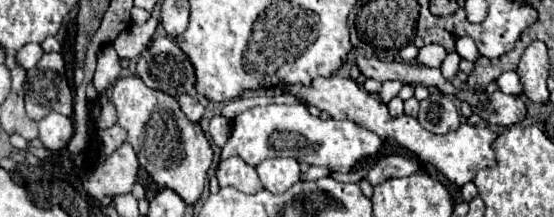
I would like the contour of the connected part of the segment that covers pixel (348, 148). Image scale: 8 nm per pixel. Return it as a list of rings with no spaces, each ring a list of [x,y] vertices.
[[[264,105],[264,107],[252,107],[246,109],[244,113],[240,113],[234,119],[234,127],[232,127],[232,135],[228,139],[228,143],[222,147],[222,155],[220,159],[228,159],[234,155],[244,157],[250,165],[260,165],[264,159],[272,159],[272,157],[292,157],[296,161],[306,161],[308,165],[318,165],[318,167],[328,167],[332,171],[340,171],[340,173],[348,173],[352,171],[360,161],[364,159],[374,159],[382,153],[384,147],[384,139],[378,137],[376,133],[356,125],[354,121],[336,121],[336,119],[326,119],[322,121],[320,117],[312,117],[306,109],[306,105]]]

